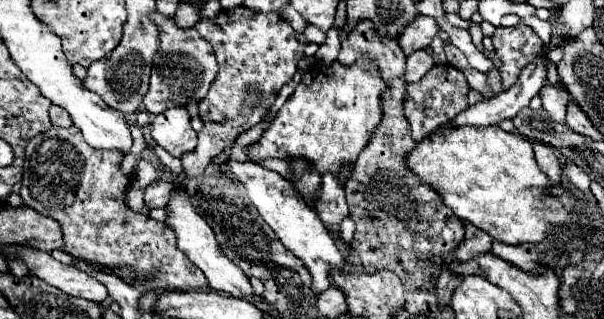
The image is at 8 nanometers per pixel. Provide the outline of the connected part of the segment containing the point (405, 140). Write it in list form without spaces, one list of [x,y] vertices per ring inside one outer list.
[[[359,23],[347,39],[341,39],[339,53],[341,65],[353,65],[357,61],[373,61],[387,89],[381,95],[383,119],[361,151],[353,175],[345,183],[349,211],[357,223],[351,249],[367,273],[387,269],[401,277],[407,293],[431,293],[437,285],[435,277],[443,267],[443,253],[455,249],[465,239],[463,223],[449,207],[445,207],[435,189],[417,179],[405,167],[405,157],[417,143],[411,137],[409,121],[403,113],[403,101],[407,95],[403,49],[399,43],[391,43],[391,39],[375,39],[371,23]]]

